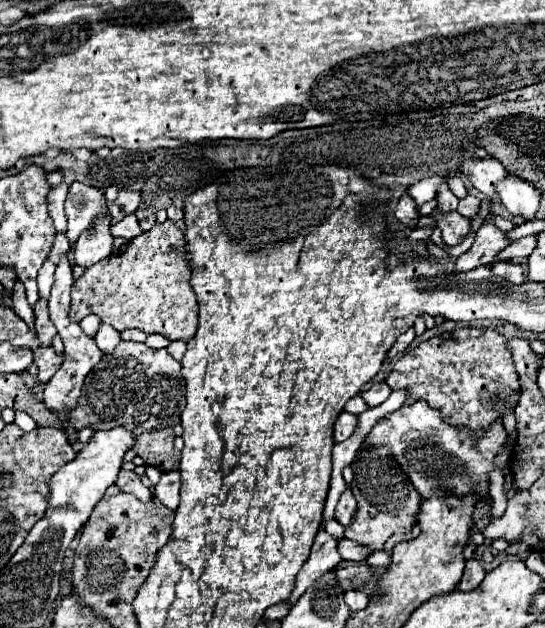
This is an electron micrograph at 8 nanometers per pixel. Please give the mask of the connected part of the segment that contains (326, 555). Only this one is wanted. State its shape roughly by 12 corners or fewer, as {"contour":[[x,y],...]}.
{"contour":[[320,529],[290,605],[340,561],[338,539]]}

